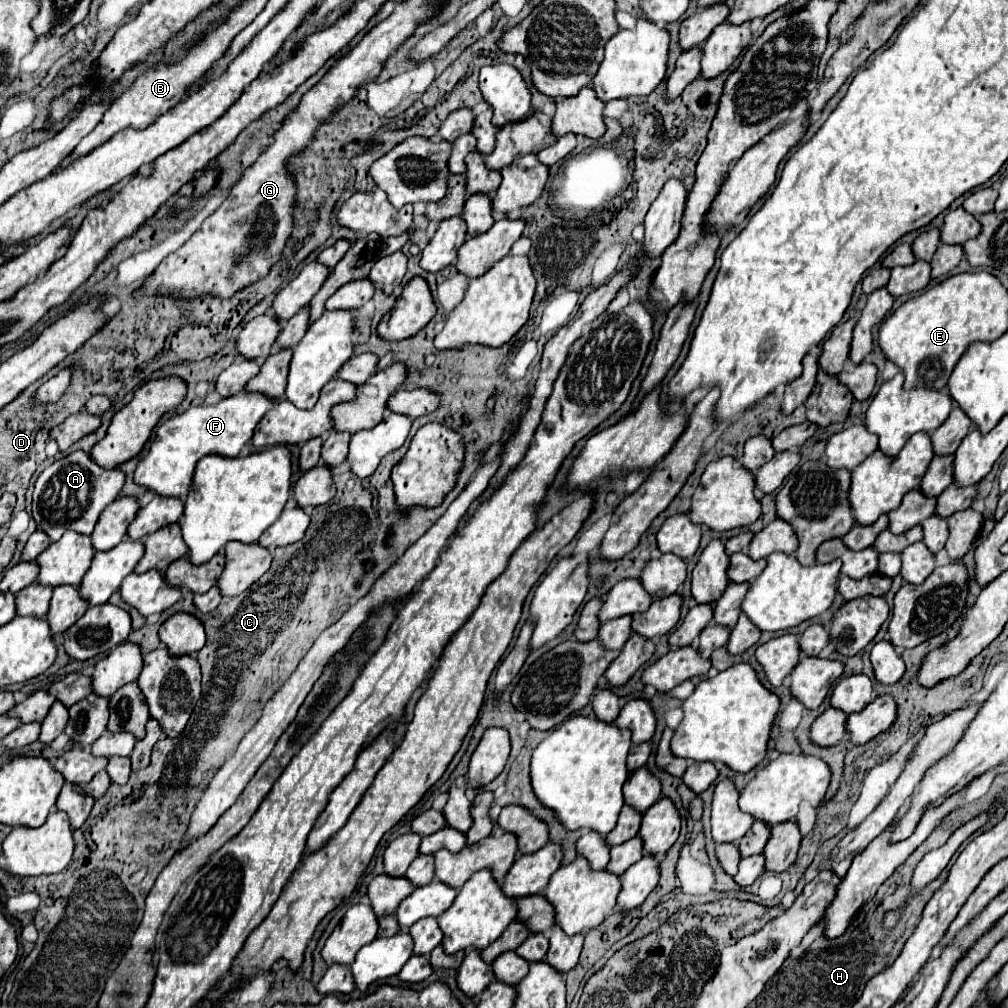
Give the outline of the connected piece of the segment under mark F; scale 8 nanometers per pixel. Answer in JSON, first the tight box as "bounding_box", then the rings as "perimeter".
{"bounding_box":[133,390,275,500],"perimeter":[[[243,390],[241,394],[223,398],[219,404],[197,406],[185,410],[183,414],[171,416],[159,428],[155,428],[149,452],[139,460],[133,472],[133,482],[159,496],[185,500],[189,482],[193,482],[193,466],[209,454],[227,458],[237,456],[243,444],[251,440],[255,426],[273,404],[275,402],[263,394],[251,394]]]}

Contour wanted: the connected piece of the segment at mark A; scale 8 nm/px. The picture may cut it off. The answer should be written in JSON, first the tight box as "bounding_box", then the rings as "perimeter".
{"bounding_box":[31,450,125,542],"perimeter":[[[83,450],[53,462],[35,480],[31,516],[37,522],[37,530],[43,530],[51,542],[57,542],[65,530],[89,536],[101,510],[119,496],[123,482],[125,474],[121,470],[101,470]]]}

